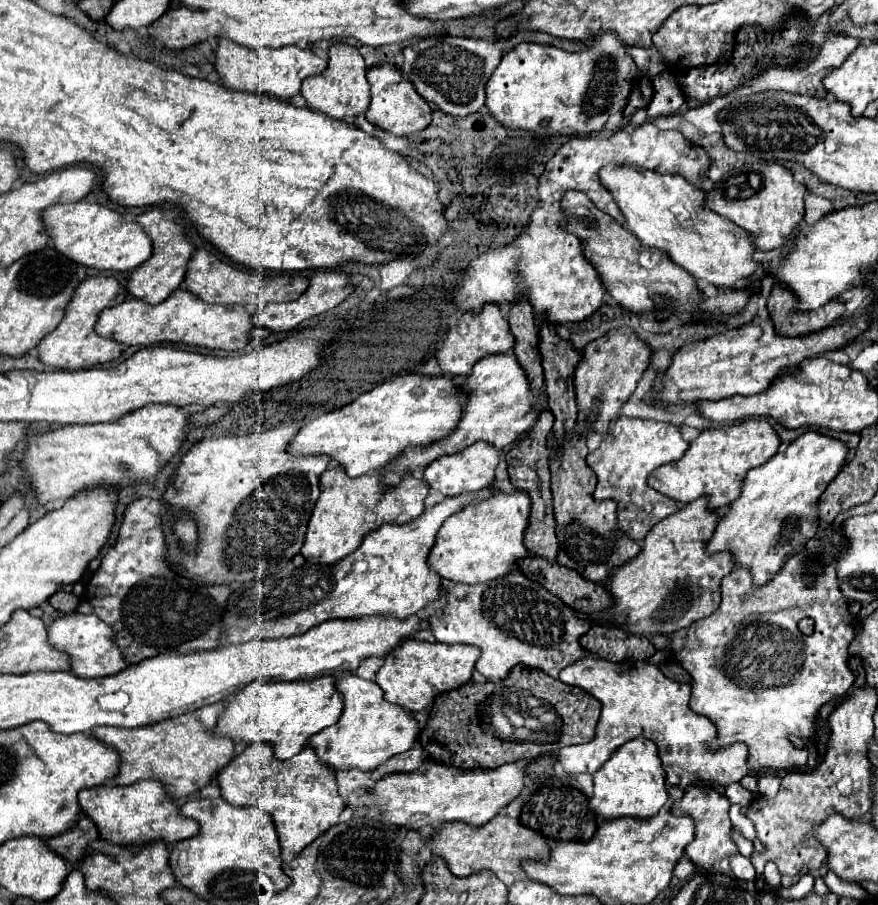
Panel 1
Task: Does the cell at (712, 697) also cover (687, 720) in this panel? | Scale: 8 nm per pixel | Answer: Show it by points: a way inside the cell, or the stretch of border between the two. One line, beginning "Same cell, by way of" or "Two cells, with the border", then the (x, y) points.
Two cells, with the border (691, 685), (690, 708), (698, 714), (707, 716), (717, 724), (717, 738), (714, 741), (708, 742), (707, 747), (717, 750), (736, 742), (744, 743)

